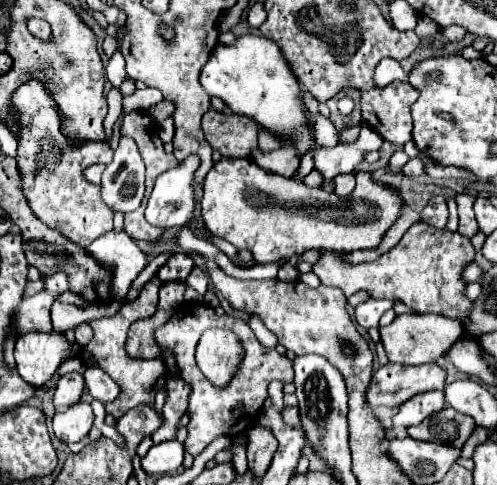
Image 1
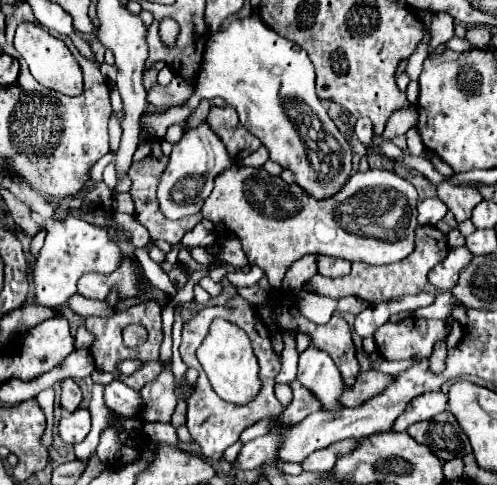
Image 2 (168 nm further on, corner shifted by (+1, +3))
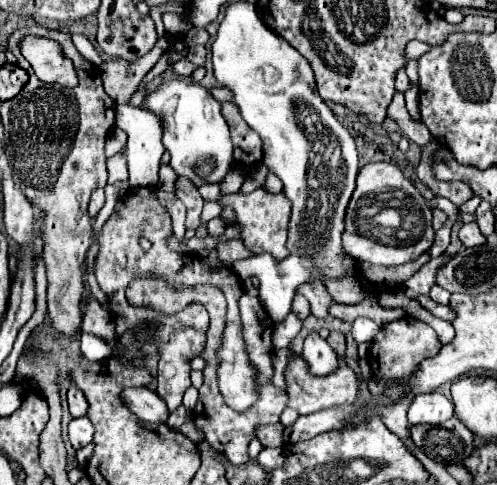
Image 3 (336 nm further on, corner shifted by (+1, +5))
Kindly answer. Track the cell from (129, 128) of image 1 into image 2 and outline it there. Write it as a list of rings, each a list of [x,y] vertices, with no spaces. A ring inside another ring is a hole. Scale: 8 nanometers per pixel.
[[[144,142],[142,146],[138,146],[136,154],[134,154],[134,162],[128,170],[128,176],[132,178],[132,188],[130,188],[130,194],[134,198],[134,204],[136,204],[136,220],[150,232],[150,238],[152,240],[166,240],[170,244],[178,244],[182,240],[182,236],[186,232],[190,232],[200,220],[202,220],[202,212],[194,214],[194,216],[188,216],[188,218],[180,218],[180,220],[168,220],[164,214],[160,214],[162,210],[158,208],[158,198],[156,198],[156,188],[158,188],[158,182],[160,182],[160,176],[164,174],[168,166],[168,158],[162,154],[160,150],[160,142]]]

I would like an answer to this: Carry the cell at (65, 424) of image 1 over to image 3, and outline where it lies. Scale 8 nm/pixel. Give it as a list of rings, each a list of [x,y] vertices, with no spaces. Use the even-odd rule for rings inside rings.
[[[86,416],[70,420],[70,424],[68,424],[68,438],[70,438],[70,442],[72,442],[72,446],[76,450],[86,446],[86,444],[90,444],[92,436],[94,436],[94,426],[92,426],[92,422]]]

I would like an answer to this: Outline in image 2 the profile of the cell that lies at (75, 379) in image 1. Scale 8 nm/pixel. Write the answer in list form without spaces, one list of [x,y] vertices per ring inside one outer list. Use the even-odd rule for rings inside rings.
[[[66,378],[62,382],[62,400],[60,402],[62,402],[62,408],[66,412],[74,412],[74,410],[80,408],[80,404],[82,404],[82,392],[80,392],[78,384],[72,378]]]

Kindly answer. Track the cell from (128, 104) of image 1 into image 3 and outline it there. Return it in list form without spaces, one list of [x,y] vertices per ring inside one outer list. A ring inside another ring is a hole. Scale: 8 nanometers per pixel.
[[[182,58],[182,60],[178,60],[178,62],[172,64],[172,70],[174,70],[180,78],[188,78],[196,68],[198,68],[198,66],[192,64],[188,58]]]

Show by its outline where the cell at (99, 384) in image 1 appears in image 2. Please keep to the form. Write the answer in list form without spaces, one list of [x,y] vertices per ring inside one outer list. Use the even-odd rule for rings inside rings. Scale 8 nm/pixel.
[[[114,380],[112,384],[106,386],[104,390],[104,400],[106,404],[120,416],[126,416],[126,418],[134,418],[138,420],[142,416],[142,410],[144,410],[144,400],[140,396],[140,392],[128,388],[124,382],[120,380]]]

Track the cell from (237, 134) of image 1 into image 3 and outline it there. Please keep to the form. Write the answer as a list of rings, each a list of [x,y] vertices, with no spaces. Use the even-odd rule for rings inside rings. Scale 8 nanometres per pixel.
[[[224,102],[222,104],[222,116],[230,126],[232,144],[236,146],[234,148],[236,164],[242,164],[242,166],[248,166],[248,168],[258,166],[260,160],[262,160],[260,136],[242,120],[234,102]]]

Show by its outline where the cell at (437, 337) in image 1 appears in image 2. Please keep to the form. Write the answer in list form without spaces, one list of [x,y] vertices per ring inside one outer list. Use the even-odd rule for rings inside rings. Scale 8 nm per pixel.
[[[404,318],[400,322],[382,324],[376,334],[376,350],[386,360],[410,360],[428,358],[432,354],[434,342],[446,338],[448,328],[444,320],[424,320],[424,318]]]

